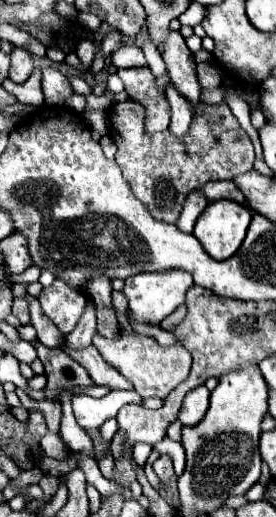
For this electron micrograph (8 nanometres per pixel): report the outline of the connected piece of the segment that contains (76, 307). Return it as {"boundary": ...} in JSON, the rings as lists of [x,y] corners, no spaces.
{"boundary":[[[55,278],[55,282],[49,288],[43,288],[37,300],[39,300],[45,316],[63,334],[73,332],[73,328],[77,326],[77,322],[87,306],[85,294],[77,288],[71,288],[63,278]]]}

